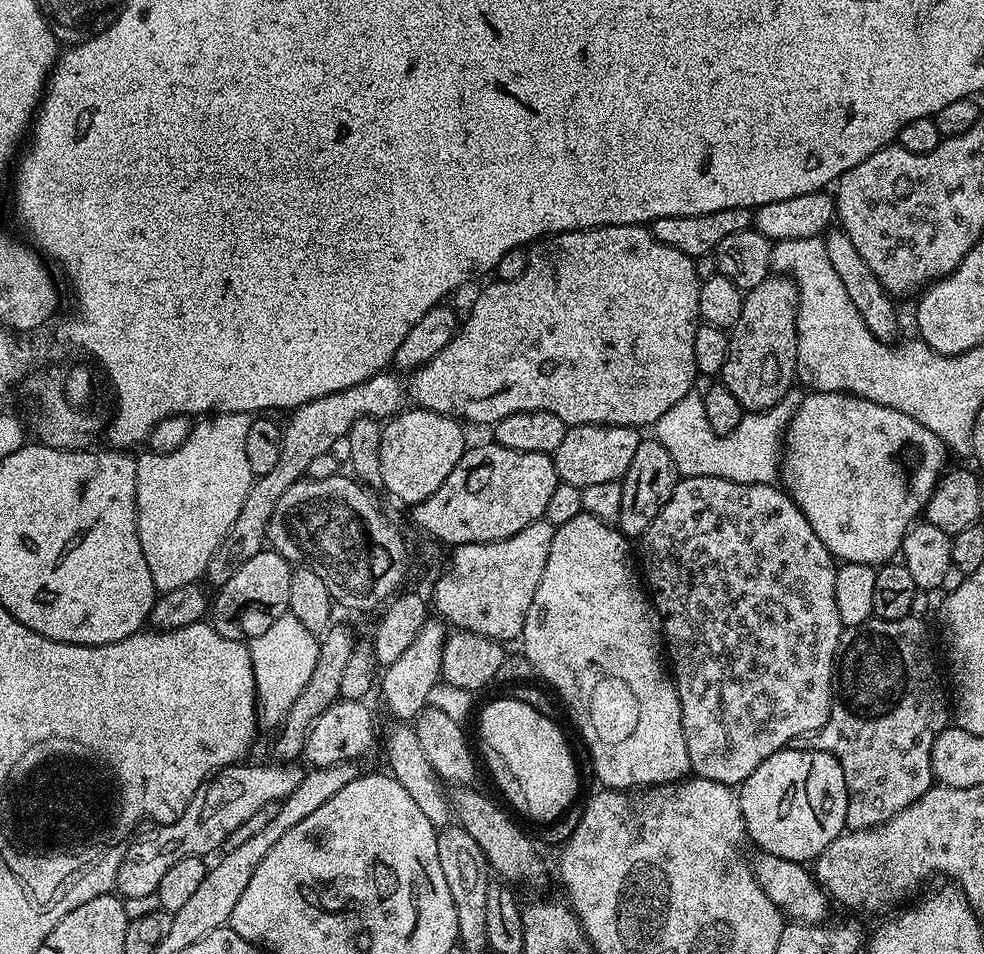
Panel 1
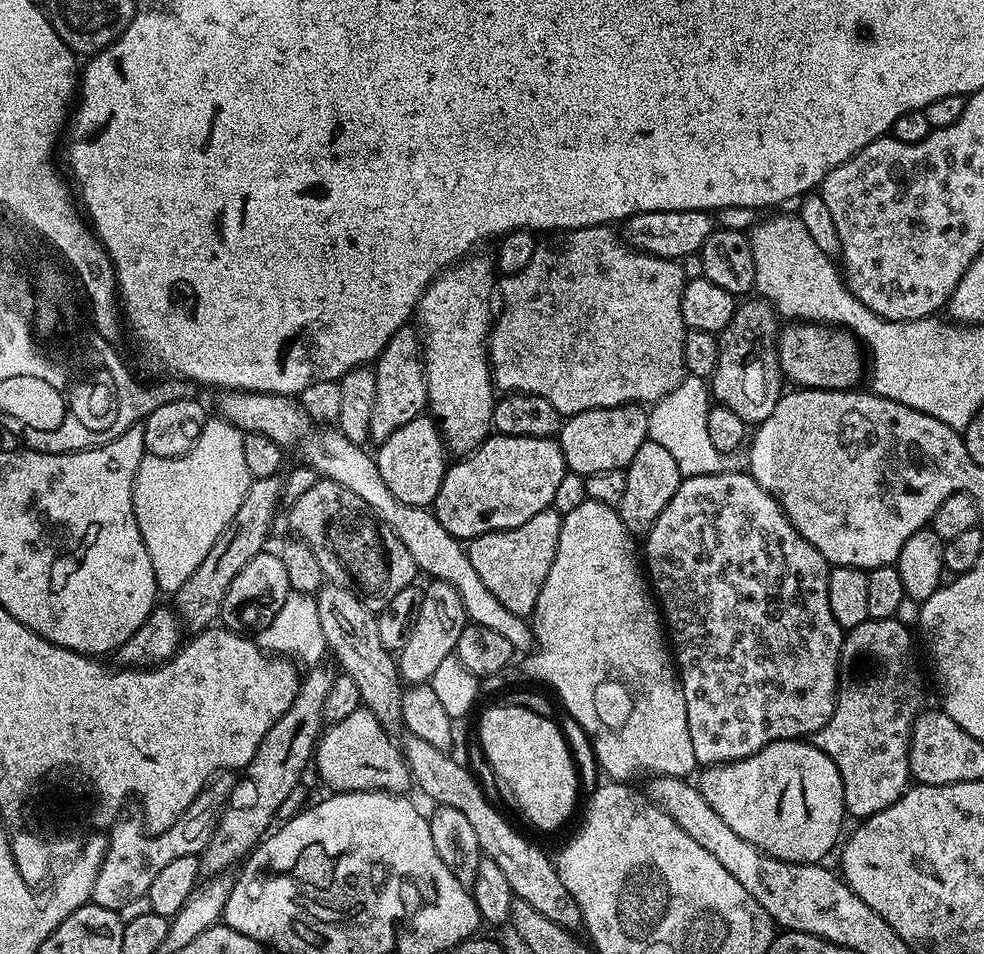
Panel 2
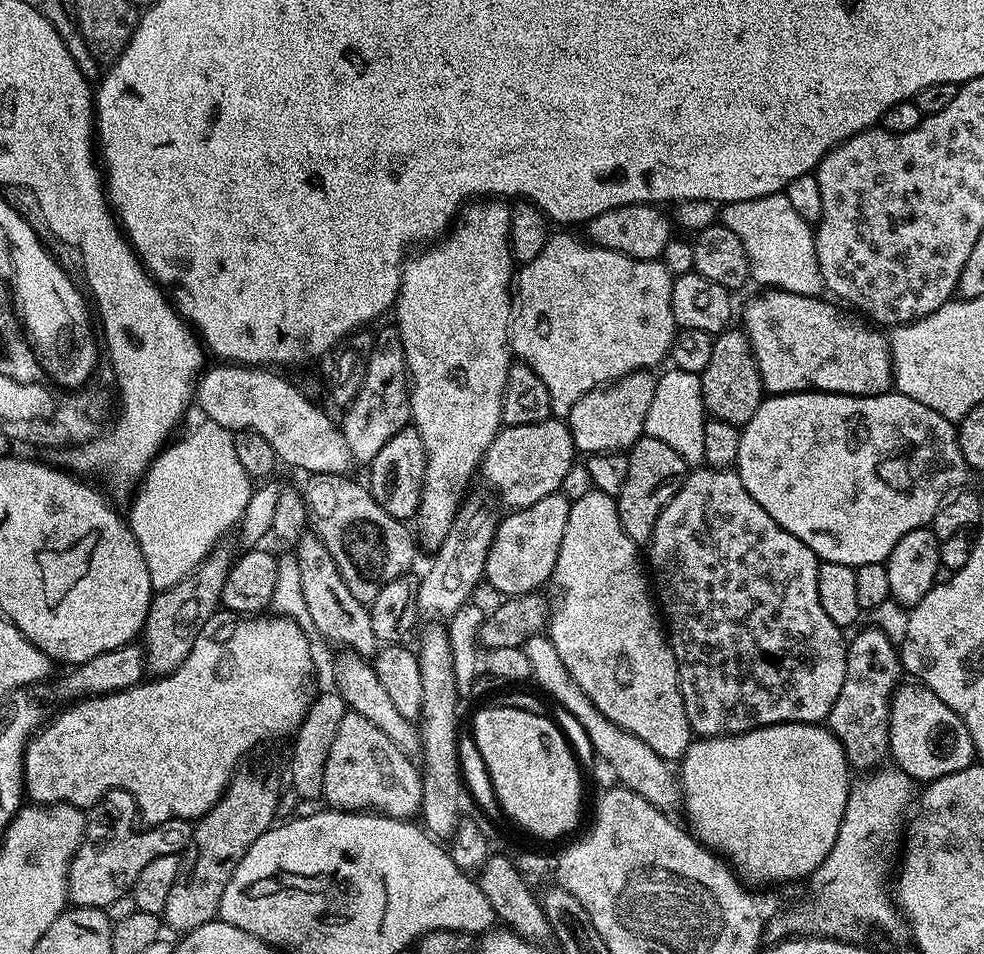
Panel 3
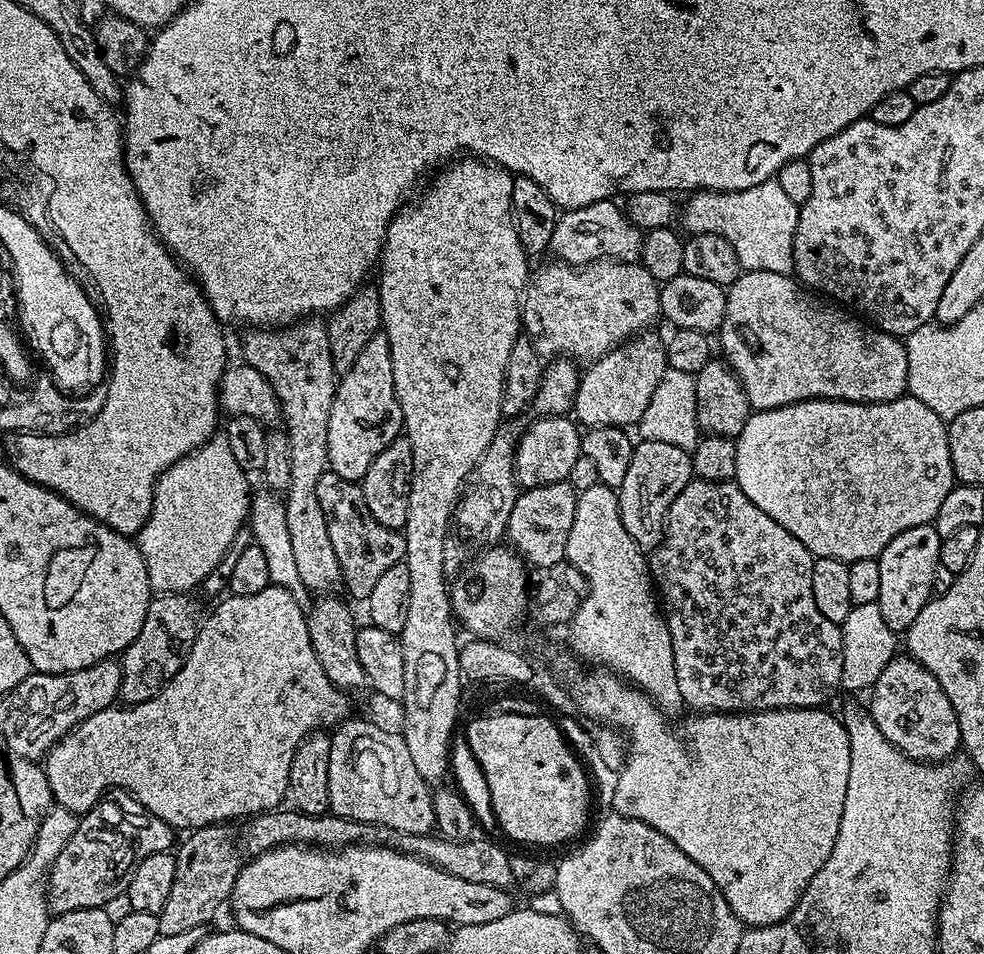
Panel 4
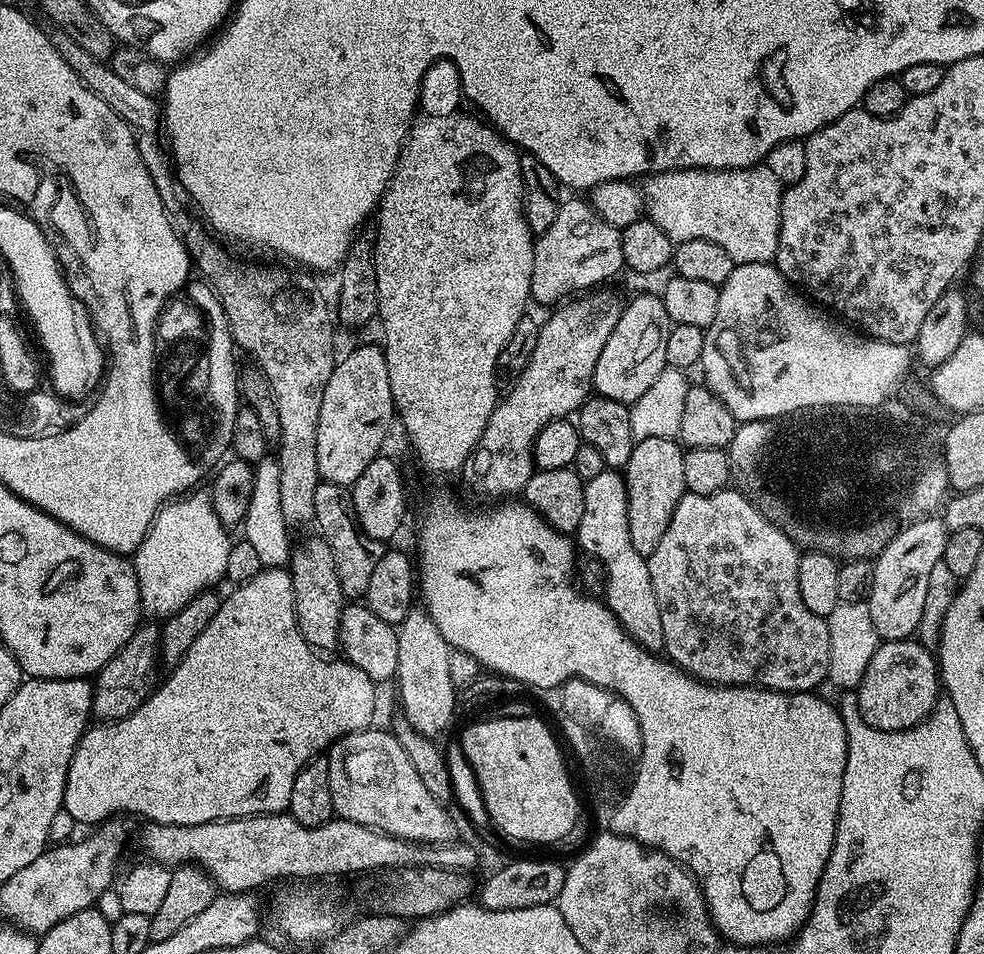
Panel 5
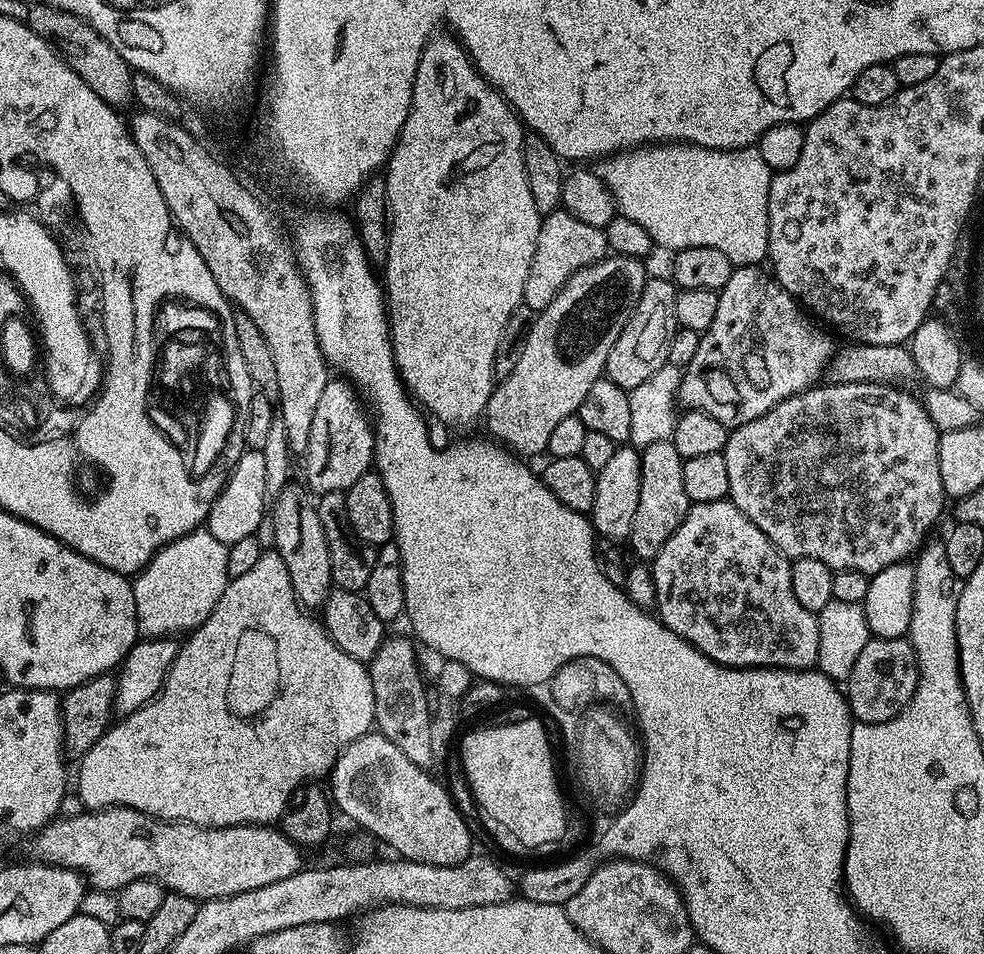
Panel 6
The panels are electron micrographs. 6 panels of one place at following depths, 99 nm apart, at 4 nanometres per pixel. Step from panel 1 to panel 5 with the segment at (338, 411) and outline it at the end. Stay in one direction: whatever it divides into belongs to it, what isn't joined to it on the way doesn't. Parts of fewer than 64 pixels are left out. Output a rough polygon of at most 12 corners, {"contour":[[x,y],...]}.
{"contour":[[141,623],[96,673],[92,716],[126,718],[157,683],[161,629]]}

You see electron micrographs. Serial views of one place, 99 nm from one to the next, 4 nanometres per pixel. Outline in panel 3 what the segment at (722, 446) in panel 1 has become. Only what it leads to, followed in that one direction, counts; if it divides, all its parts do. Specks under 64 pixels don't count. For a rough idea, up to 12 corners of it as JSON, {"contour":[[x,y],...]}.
{"contour":[[697,373],[656,381],[644,435],[703,465],[706,413]]}

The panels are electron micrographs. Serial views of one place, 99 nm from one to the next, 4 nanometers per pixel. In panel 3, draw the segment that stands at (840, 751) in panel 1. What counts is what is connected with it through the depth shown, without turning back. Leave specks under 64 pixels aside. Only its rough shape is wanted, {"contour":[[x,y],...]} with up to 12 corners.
{"contour":[[881,628],[847,641],[846,678],[826,721],[853,769],[889,755],[902,680]]}

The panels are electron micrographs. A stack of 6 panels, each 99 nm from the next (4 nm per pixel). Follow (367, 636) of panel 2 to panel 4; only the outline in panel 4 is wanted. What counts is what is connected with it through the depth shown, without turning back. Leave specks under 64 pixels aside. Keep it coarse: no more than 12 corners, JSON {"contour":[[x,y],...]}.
{"contour":[[328,325],[244,336],[290,442],[286,525],[312,594],[341,583],[318,506],[338,373]]}

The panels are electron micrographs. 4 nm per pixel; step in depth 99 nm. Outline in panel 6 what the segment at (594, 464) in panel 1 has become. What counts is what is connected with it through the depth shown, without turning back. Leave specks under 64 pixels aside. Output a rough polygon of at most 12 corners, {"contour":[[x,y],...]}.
{"contour":[[650,278],[606,358],[631,390],[668,363],[676,285]]}

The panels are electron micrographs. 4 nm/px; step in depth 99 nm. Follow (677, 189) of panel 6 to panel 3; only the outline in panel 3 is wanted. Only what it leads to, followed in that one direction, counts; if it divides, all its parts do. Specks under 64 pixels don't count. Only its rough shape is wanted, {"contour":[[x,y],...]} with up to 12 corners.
{"contour":[[787,195],[723,205],[765,289],[825,291],[813,225]]}

